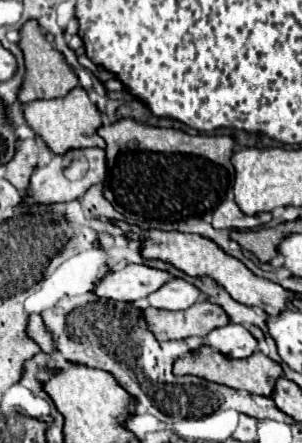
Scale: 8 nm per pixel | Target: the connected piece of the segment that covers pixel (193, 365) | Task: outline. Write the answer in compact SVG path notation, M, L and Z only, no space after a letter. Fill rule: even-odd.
M198 347L194 355L186 355L186 357L180 357L174 361L174 373L176 375L196 375L196 377L202 377L206 381L226 385L230 389L248 391L254 395L266 395L268 397L274 391L274 381L282 375L282 369L278 363L264 357L260 351L254 351L246 359L226 359L222 353L218 353L210 347Z

